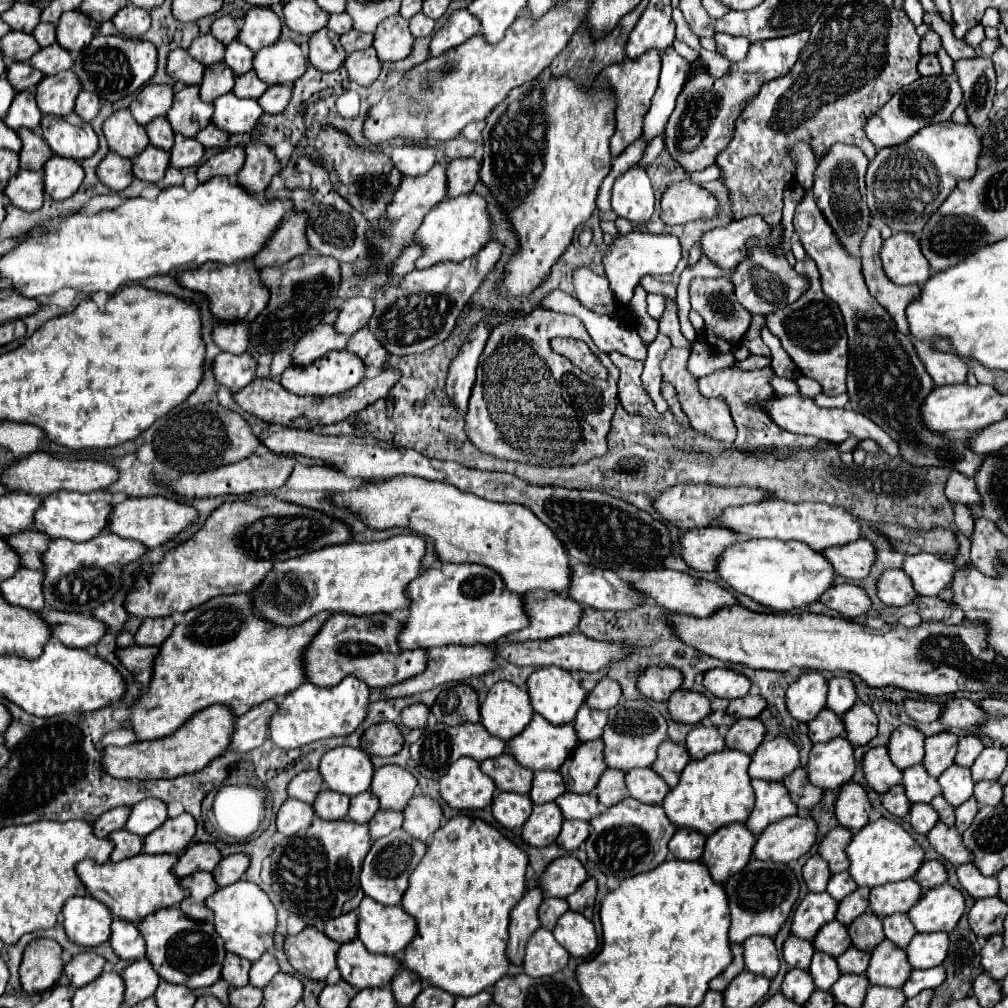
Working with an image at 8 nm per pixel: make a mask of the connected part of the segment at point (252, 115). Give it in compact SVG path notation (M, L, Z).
M233 92L219 96L213 102L213 108L213 122L229 134L251 132L263 114L257 100L243 100L237 98Z

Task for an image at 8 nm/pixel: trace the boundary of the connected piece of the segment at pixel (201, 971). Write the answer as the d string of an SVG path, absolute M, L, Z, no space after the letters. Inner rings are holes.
M175 906L163 908L137 924L137 930L145 938L147 960L153 964L161 980L171 984L183 984L191 990L211 986L219 980L221 962L225 958L223 940L217 936L213 924L195 922L181 914Z

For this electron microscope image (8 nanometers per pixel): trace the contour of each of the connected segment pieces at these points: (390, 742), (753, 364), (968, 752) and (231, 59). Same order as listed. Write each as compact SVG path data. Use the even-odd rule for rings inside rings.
M381 722L373 728L367 728L361 738L361 748L369 756L393 756L403 748L403 736L395 722Z
M750 355L747 359L743 360L743 362L737 362L735 360L735 368L743 368L743 370L757 370L757 368L765 368L765 366L769 366L769 358L761 358L761 356Z
M967 734L967 736L959 738L959 748L957 748L955 762L961 764L961 766L965 766L965 768L969 768L969 766L975 762L975 758L979 756L979 752L981 752L983 748L985 748L985 746L983 746L983 742L981 742L979 736Z
M235 40L233 44L229 44L225 48L223 62L227 62L233 68L233 72L239 76L239 74L245 74L245 72L251 70L251 66L253 66L251 64L253 62L253 52L249 52L249 48L245 48L245 44Z

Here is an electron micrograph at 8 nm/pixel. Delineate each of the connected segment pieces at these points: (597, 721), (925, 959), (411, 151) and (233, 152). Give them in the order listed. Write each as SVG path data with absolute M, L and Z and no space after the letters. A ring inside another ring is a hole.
M581 706L581 710L577 712L577 718L573 722L579 742L589 742L589 740L601 738L605 724L607 724L607 712L591 710L587 706Z
M945 932L915 934L909 946L905 948L905 952L913 968L935 968L945 960L947 946L949 938Z
M423 144L397 146L391 152L391 160L403 176L421 176L435 164L437 148Z
M237 144L227 150L221 150L219 154L211 156L205 164L199 166L197 178L199 182L207 182L213 176L237 176L239 168L245 164L245 146Z

